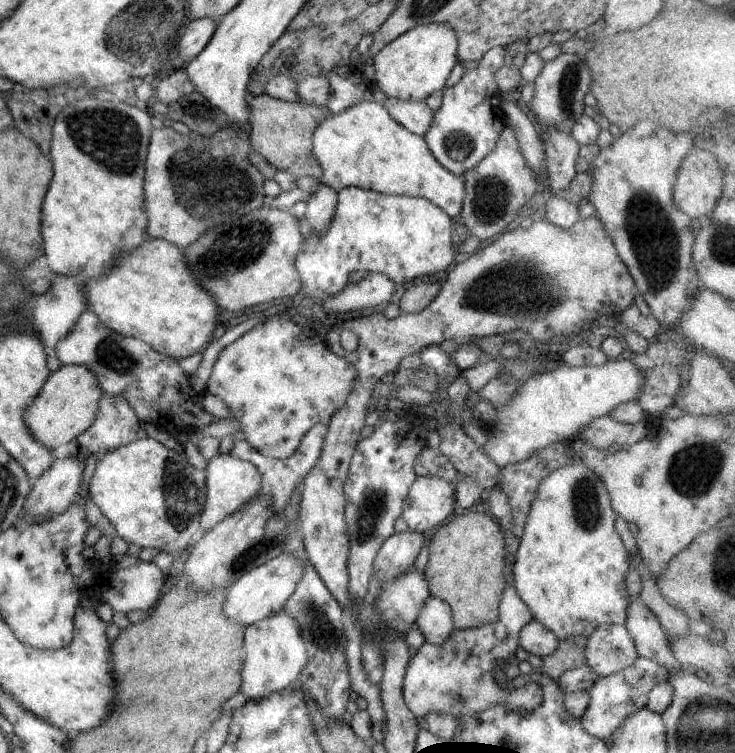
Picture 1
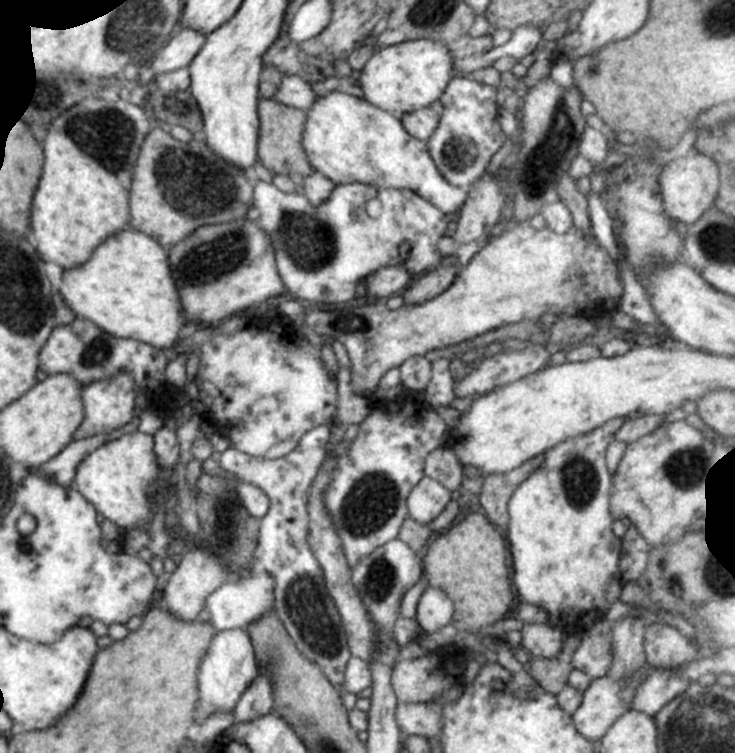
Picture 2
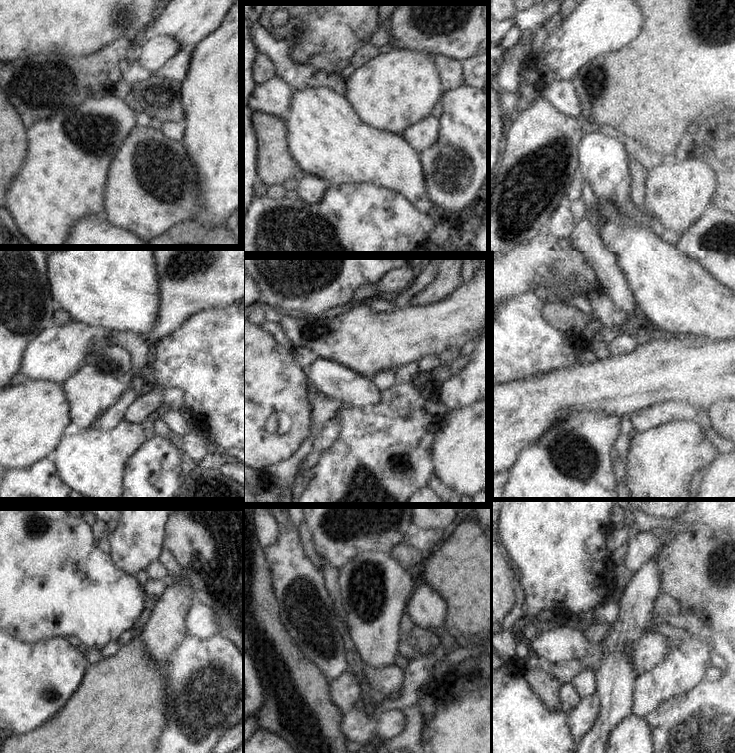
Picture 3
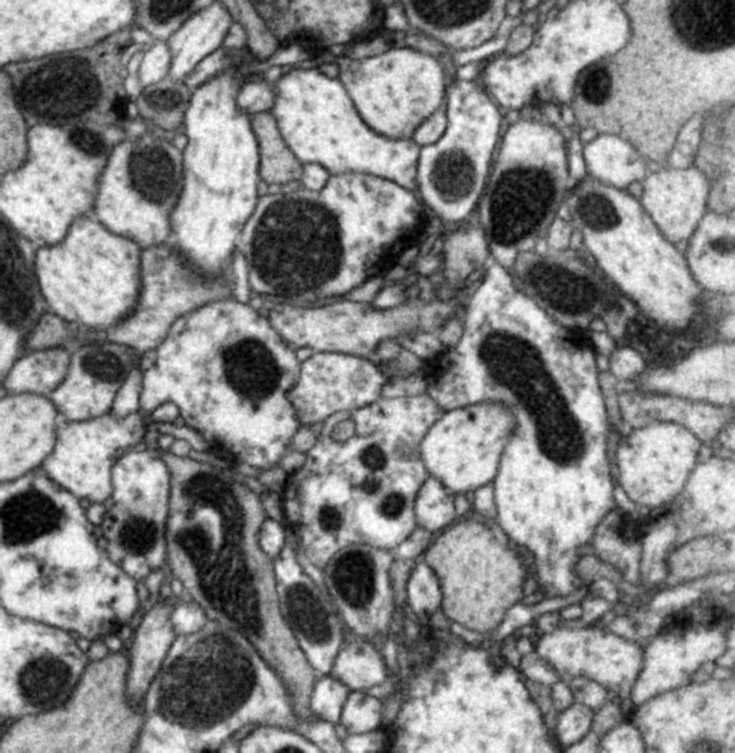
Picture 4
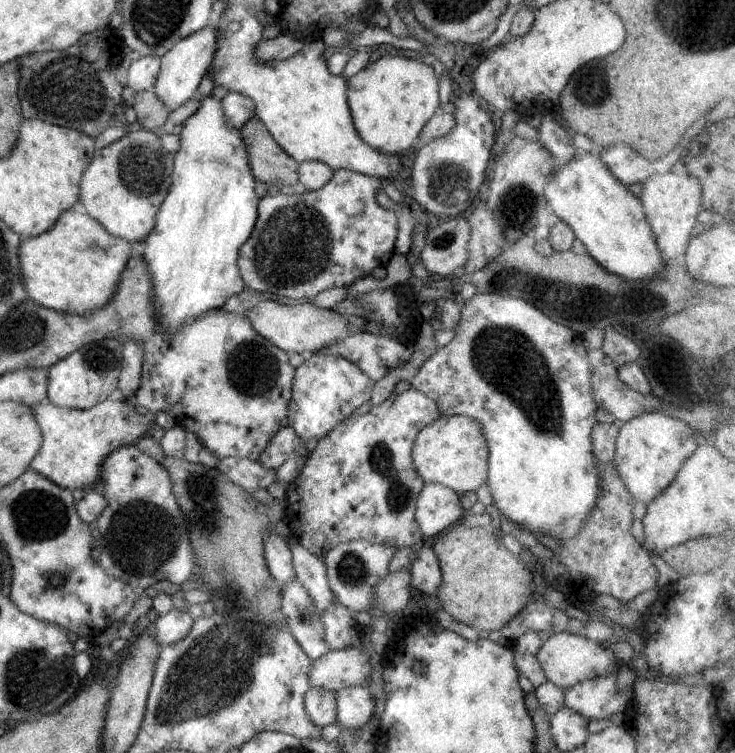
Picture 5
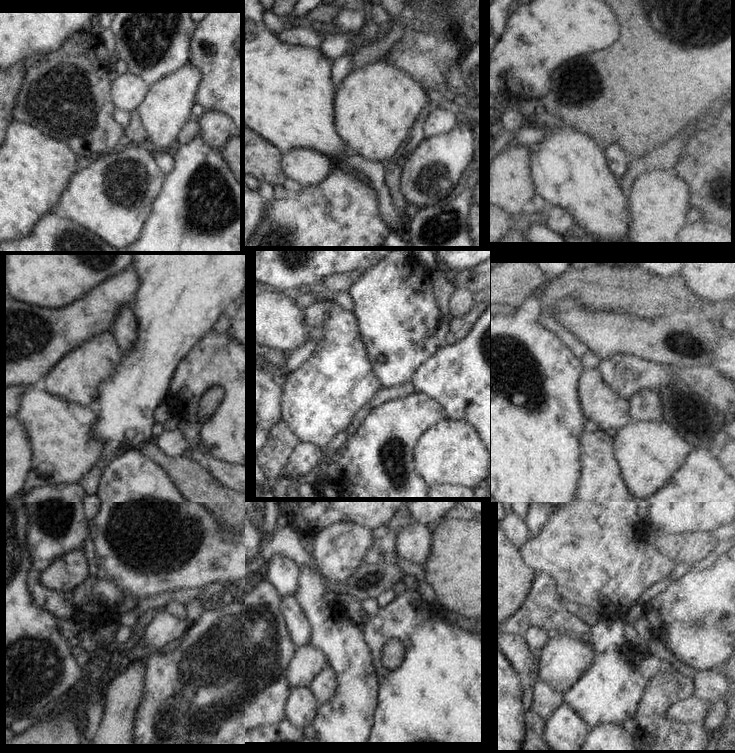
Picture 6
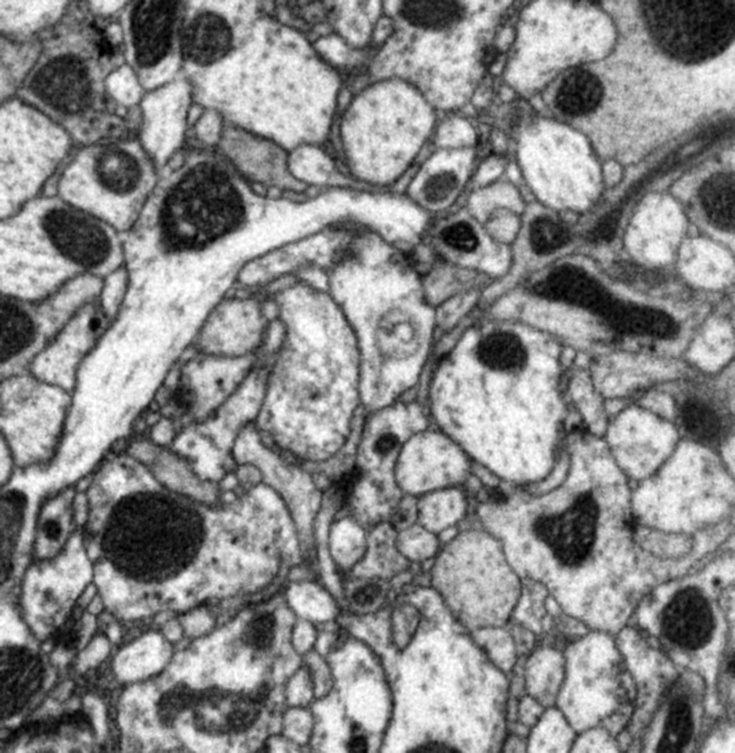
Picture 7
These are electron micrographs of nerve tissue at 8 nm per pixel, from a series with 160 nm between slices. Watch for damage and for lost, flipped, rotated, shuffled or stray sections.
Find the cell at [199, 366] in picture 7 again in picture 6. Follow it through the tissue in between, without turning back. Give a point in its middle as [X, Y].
[236, 432]

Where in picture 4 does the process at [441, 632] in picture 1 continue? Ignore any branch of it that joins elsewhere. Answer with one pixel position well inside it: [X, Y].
[423, 596]

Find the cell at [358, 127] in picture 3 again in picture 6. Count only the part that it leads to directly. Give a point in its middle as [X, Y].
[283, 92]

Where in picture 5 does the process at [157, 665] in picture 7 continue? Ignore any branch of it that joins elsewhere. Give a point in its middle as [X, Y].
[169, 628]

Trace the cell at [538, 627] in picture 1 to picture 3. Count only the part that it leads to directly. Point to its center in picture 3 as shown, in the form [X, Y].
[559, 644]

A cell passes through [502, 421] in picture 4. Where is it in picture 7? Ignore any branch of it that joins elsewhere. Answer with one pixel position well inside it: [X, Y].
[430, 460]

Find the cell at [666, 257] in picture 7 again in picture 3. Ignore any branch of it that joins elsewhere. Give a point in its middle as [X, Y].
[677, 193]

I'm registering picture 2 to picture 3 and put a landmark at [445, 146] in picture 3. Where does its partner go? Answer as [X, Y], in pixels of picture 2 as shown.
[450, 140]

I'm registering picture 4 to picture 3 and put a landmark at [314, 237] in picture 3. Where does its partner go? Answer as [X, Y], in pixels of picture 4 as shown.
[319, 231]

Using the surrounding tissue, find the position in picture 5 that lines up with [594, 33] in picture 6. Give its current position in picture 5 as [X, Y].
[598, 42]

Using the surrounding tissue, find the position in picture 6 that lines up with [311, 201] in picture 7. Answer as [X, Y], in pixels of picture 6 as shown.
[300, 196]

